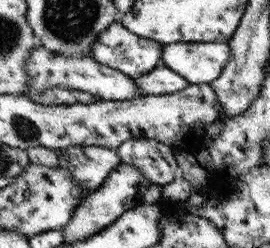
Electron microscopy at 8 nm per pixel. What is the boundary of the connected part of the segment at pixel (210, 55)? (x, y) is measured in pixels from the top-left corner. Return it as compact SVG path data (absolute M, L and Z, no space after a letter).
M227 41L162 45L161 65L189 84L215 80L229 62Z

